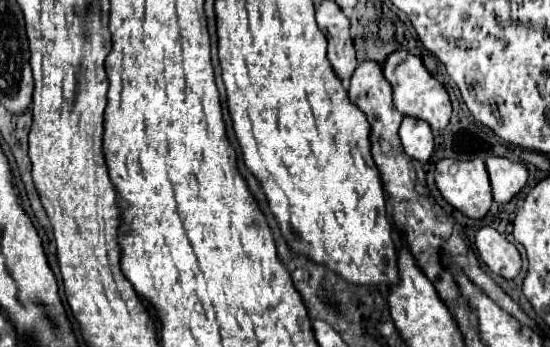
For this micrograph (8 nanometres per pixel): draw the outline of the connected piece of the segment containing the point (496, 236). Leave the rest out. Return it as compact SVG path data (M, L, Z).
M483 226L475 236L475 248L481 260L489 266L493 274L513 280L521 270L521 254L503 234L491 226Z

